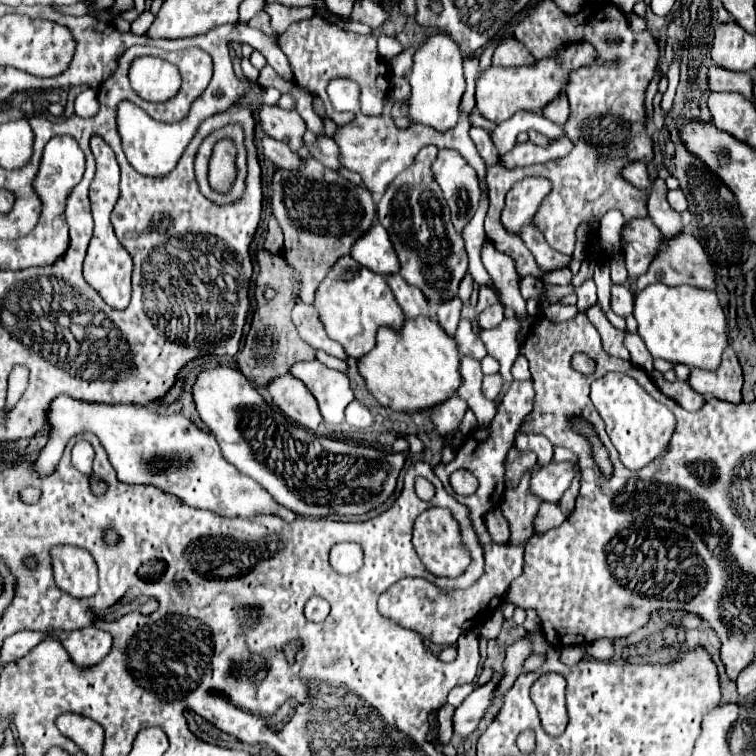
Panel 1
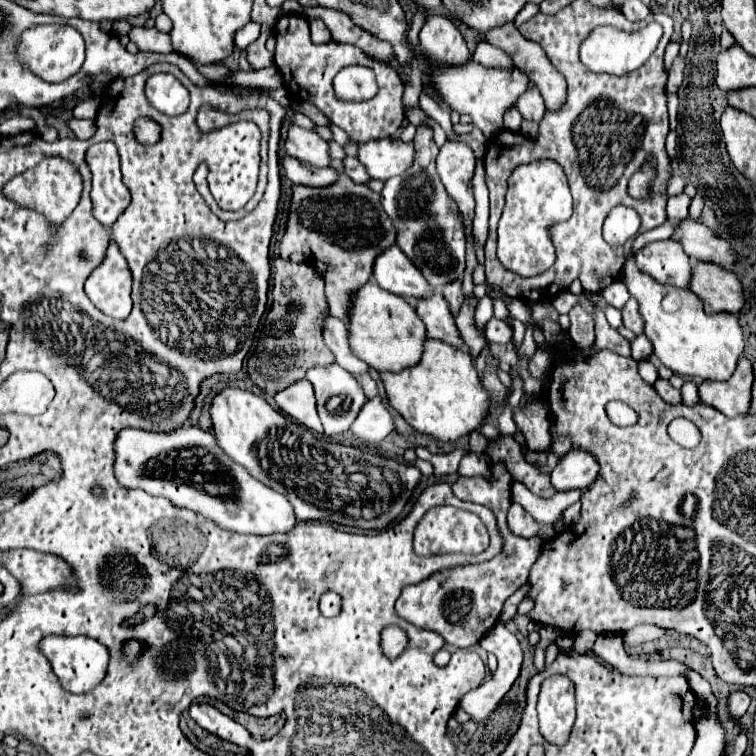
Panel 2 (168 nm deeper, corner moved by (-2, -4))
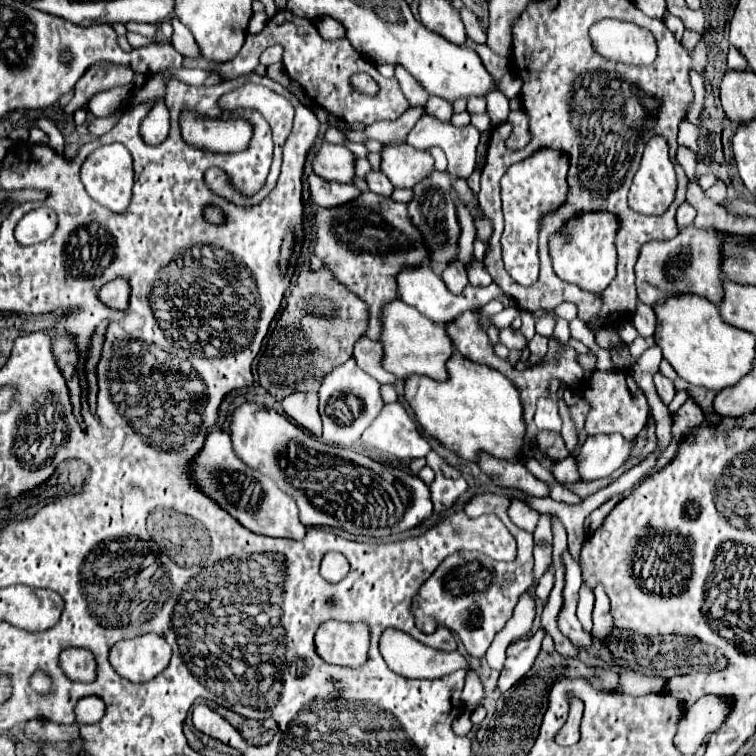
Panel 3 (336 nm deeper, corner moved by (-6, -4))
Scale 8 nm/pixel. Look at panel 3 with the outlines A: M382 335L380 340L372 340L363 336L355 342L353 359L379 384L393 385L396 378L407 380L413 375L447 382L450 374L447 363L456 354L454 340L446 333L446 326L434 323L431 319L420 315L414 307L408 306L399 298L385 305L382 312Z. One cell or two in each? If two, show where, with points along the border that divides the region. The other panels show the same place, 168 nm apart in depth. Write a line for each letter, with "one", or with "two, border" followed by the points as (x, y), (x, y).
A: two, border (380, 340), (383, 350), (381, 364), (396, 377)

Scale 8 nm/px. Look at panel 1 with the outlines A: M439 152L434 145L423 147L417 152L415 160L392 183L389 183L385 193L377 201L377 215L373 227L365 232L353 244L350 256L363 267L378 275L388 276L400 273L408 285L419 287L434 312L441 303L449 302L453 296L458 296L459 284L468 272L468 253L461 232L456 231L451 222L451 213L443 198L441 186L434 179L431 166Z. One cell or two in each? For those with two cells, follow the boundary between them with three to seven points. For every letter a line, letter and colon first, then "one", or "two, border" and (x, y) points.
A: two, border (377, 219), (388, 235), (397, 255), (400, 272)

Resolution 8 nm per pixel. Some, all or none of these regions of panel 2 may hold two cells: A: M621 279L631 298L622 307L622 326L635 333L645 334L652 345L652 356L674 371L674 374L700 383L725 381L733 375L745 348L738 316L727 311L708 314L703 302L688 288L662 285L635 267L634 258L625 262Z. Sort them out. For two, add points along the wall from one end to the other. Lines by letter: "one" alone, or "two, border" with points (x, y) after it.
A: two, border (632, 295), (637, 303), (639, 317), (643, 323), (643, 333)

